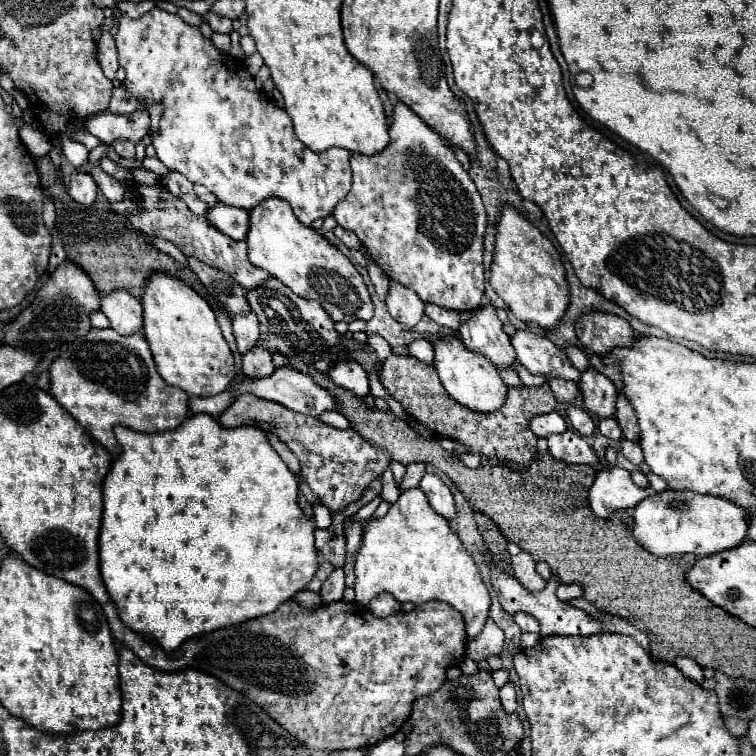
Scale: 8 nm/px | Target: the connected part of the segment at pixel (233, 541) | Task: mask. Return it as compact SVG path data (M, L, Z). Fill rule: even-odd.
M194 415L188 417L180 427L164 433L138 433L128 427L114 429L118 443L122 445L122 455L112 463L110 473L104 479L104 517L100 531L100 571L102 581L108 589L110 599L114 601L120 619L138 633L148 633L156 637L164 651L174 651L178 645L190 637L218 631L224 627L232 627L250 619L258 619L262 615L272 613L284 601L294 599L294 595L308 587L312 577L318 571L318 557L314 547L314 521L304 515L298 505L298 481L280 459L280 455L272 449L266 433L260 427L244 425L236 429L224 429L210 415Z

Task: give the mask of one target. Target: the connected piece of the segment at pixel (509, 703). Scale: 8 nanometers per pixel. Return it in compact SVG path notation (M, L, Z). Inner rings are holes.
M506 683L502 689L500 689L500 701L502 701L502 707L506 713L514 713L516 711L516 691L514 691L514 685L512 683Z

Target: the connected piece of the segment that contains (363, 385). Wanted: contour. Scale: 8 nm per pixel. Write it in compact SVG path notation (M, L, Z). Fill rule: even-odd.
M354 359L338 361L338 365L334 365L334 369L330 369L328 375L336 385L356 393L358 397L366 397L370 391L368 373Z

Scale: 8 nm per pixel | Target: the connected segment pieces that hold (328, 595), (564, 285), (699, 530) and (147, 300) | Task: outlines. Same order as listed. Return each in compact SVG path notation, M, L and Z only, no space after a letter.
M334 569L334 573L324 581L322 585L322 601L324 603L334 603L334 601L340 601L342 599L342 593L344 593L344 571L342 569Z
M510 205L502 209L498 221L496 251L490 273L494 291L522 323L534 323L546 331L560 325L560 319L570 305L570 287L560 255L554 245Z
M666 489L662 493L652 493L640 501L634 509L634 537L650 553L658 557L692 553L696 557L708 557L726 549L734 549L748 539L748 513L724 497L714 495L682 495L678 491Z
M154 273L146 281L144 297L144 337L160 377L182 391L198 397L210 397L228 389L236 375L234 357L216 321L214 309L204 297L176 277Z

